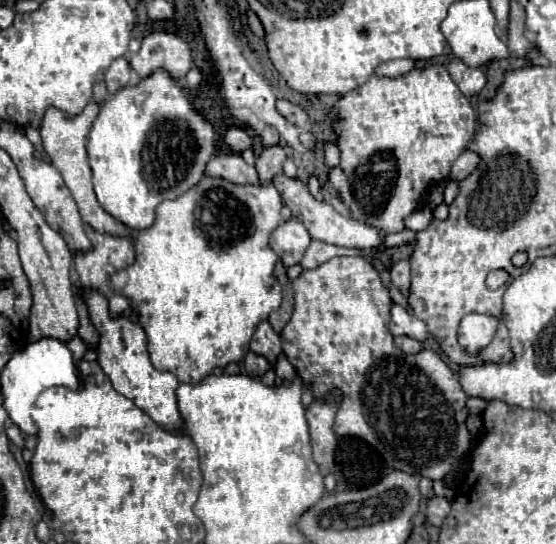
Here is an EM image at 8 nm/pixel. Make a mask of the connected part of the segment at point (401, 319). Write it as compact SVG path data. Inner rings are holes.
M393 304L391 306L391 322L387 324L387 330L393 336L411 336L419 342L423 342L429 334L427 334L427 326L423 320L415 318L411 312L407 312L401 304Z

